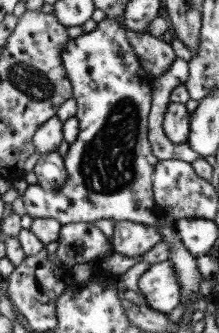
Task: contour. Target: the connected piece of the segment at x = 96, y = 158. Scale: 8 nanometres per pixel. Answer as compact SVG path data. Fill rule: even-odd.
M106 17L96 23L93 31L68 39L60 52L60 59L66 77L71 83L72 98L76 103L74 117L77 119L78 133L63 156L66 181L57 190L44 189L37 183L28 184L19 195L25 213L32 218L52 218L58 220L61 225L111 219L153 227L158 232L160 240L170 246L167 260L175 269L176 279L179 281L179 304L195 301L199 296L199 272L195 257L182 247L173 222L157 210L151 190L151 175L157 162L147 140L147 116L152 101L150 85L153 77L140 67L138 57L128 44L121 21Z

